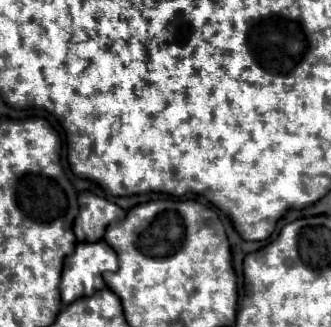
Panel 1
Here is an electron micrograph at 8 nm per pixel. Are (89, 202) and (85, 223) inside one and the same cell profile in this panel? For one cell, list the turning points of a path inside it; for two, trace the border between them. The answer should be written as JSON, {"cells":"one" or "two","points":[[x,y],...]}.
{"cells":"one","points":[[96,219],[86,224]]}

